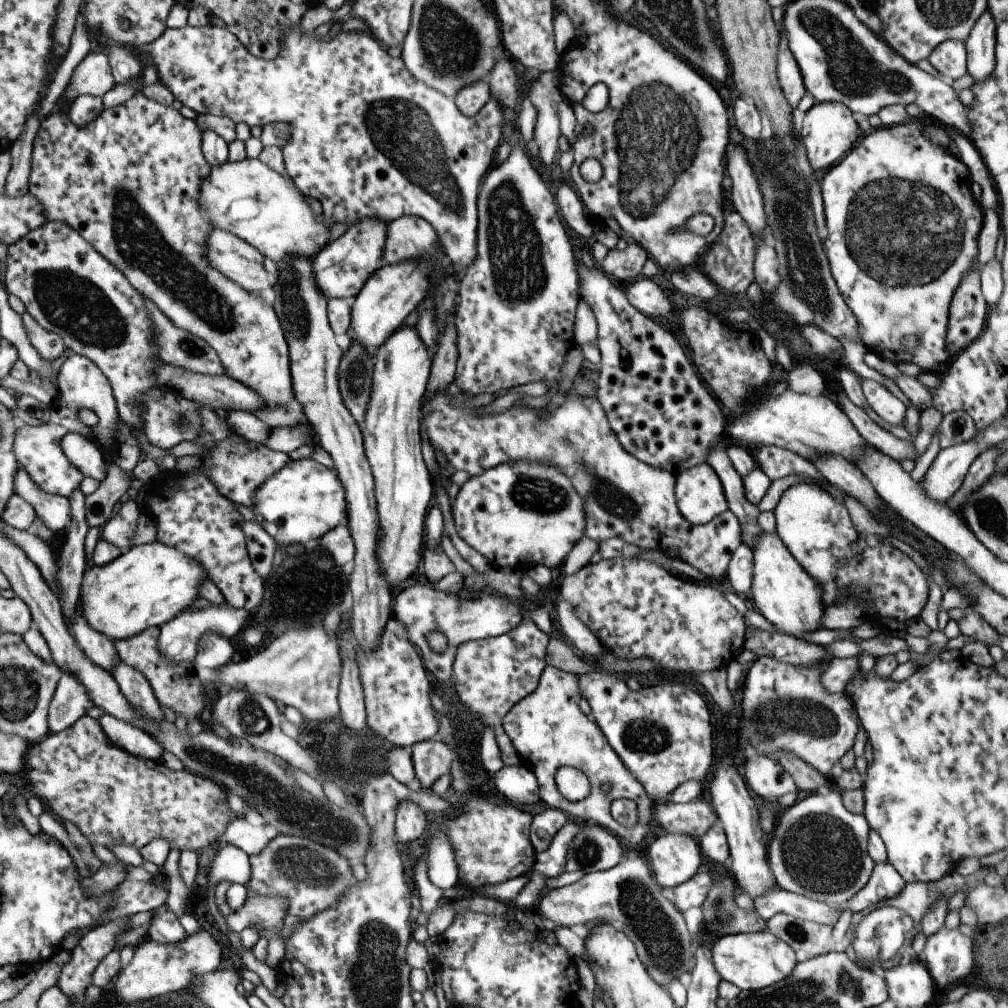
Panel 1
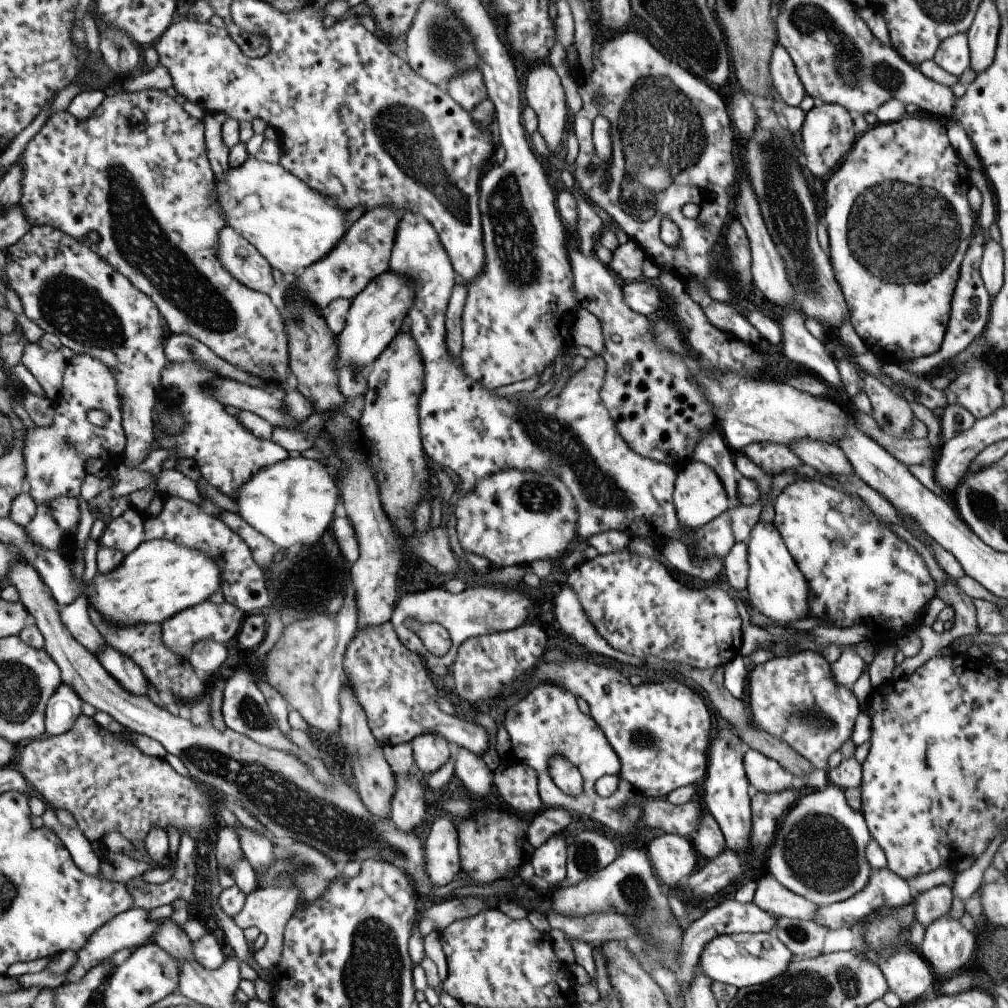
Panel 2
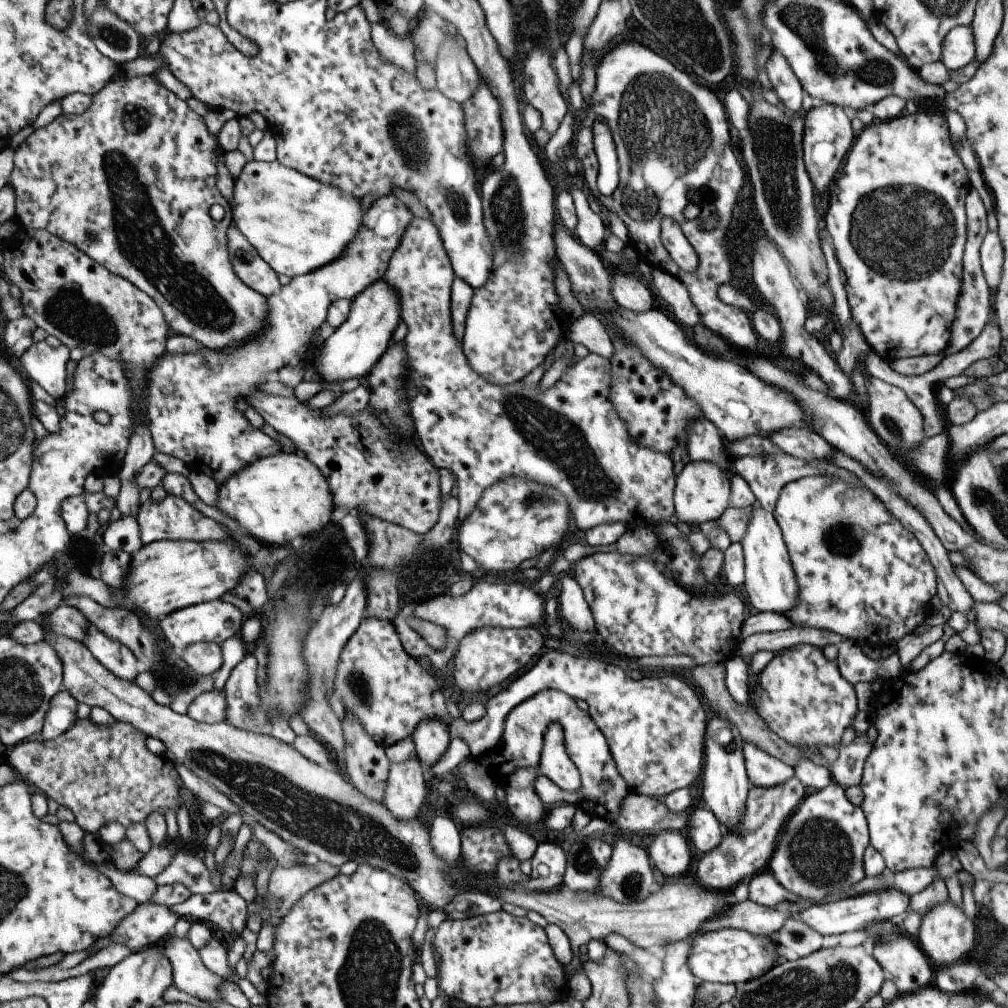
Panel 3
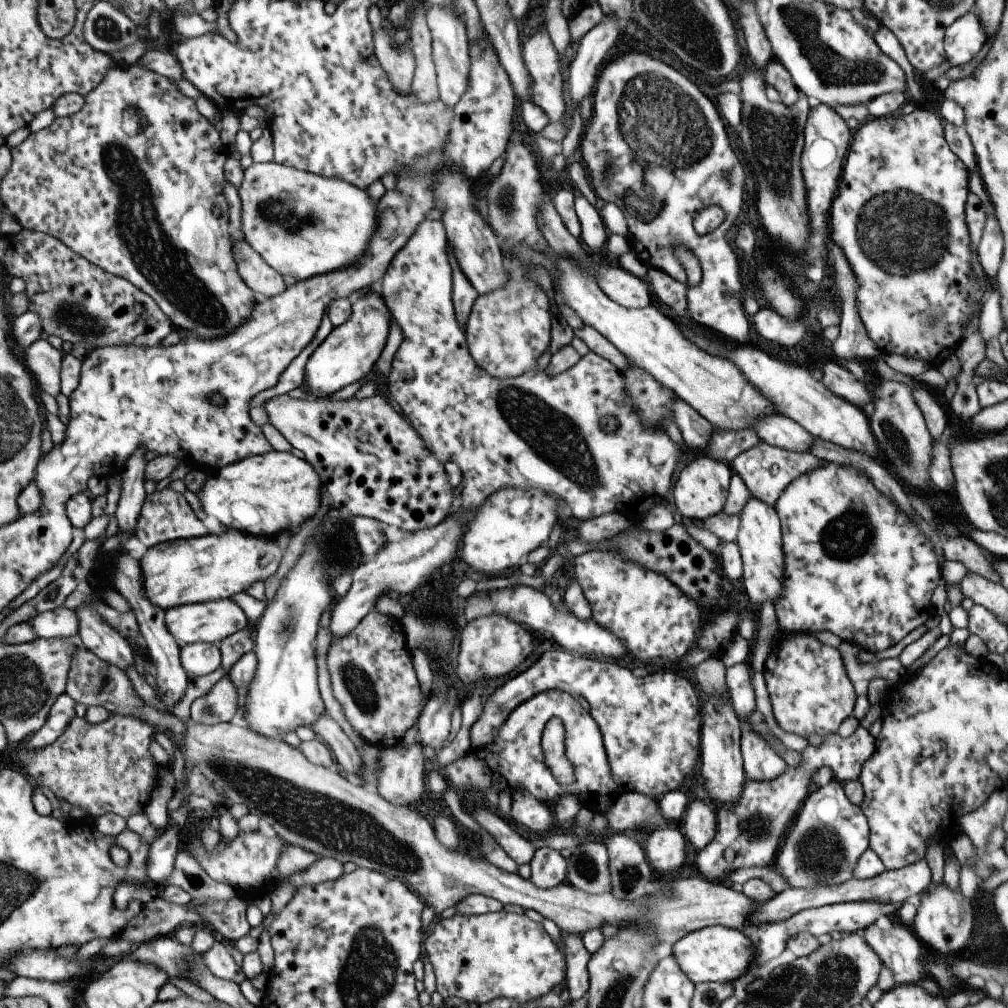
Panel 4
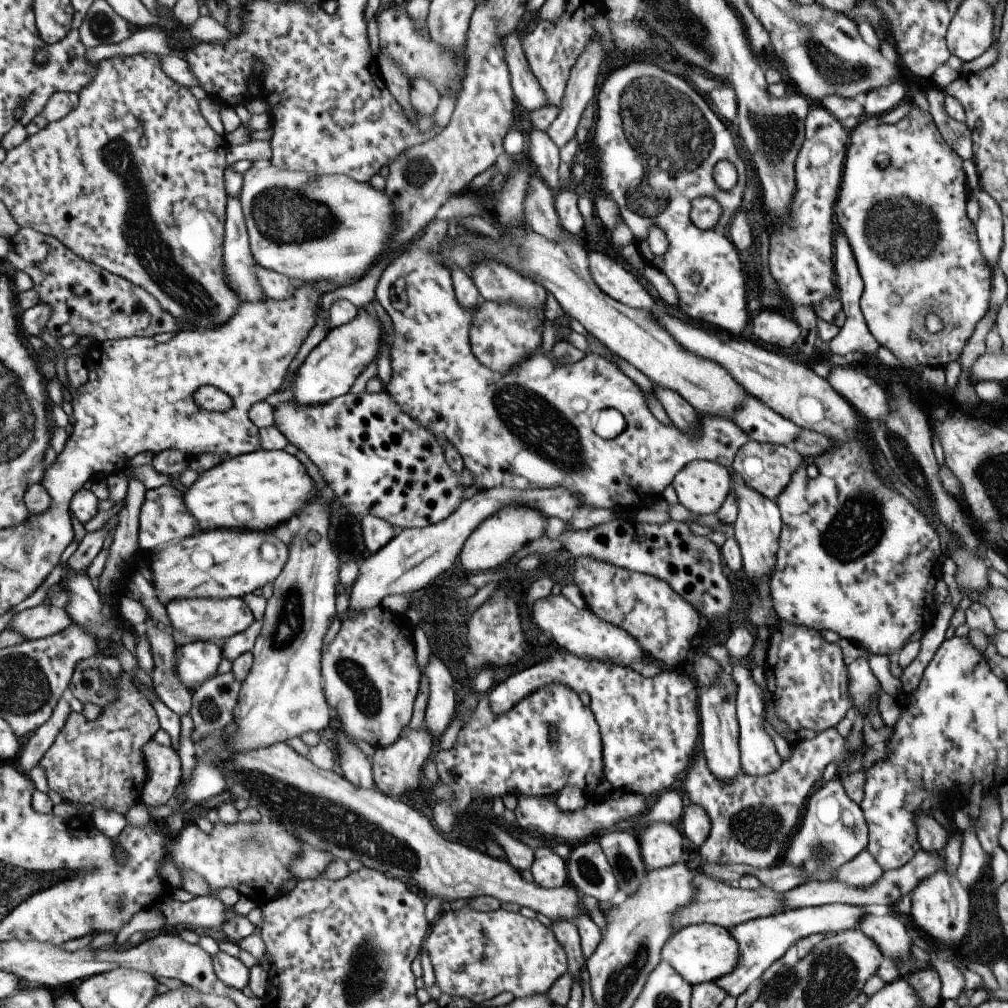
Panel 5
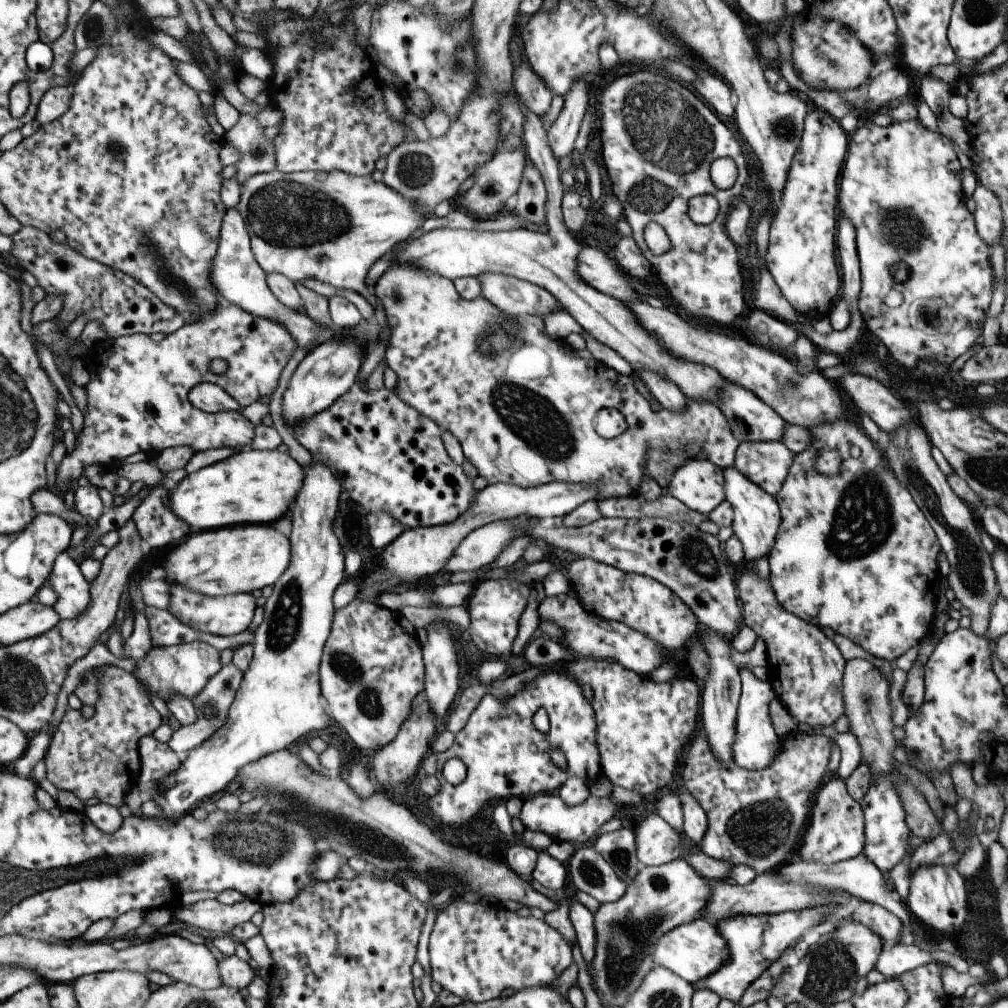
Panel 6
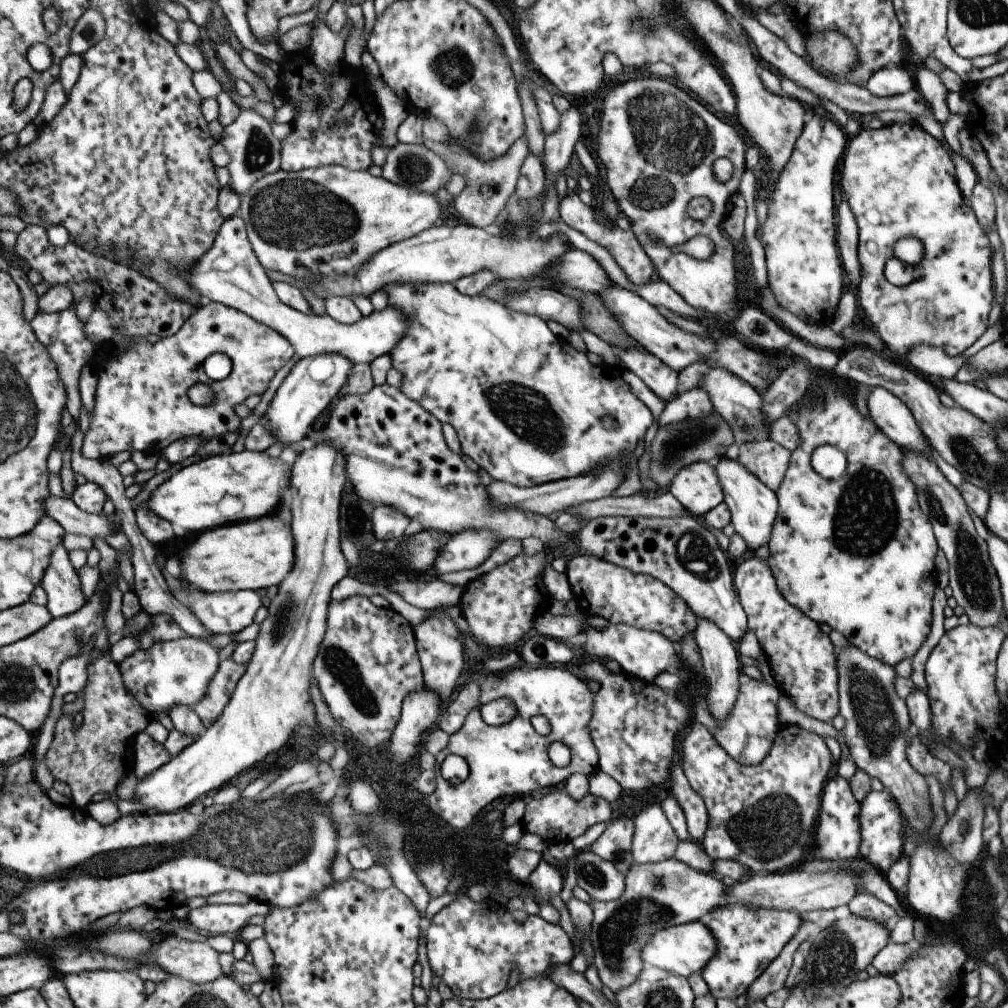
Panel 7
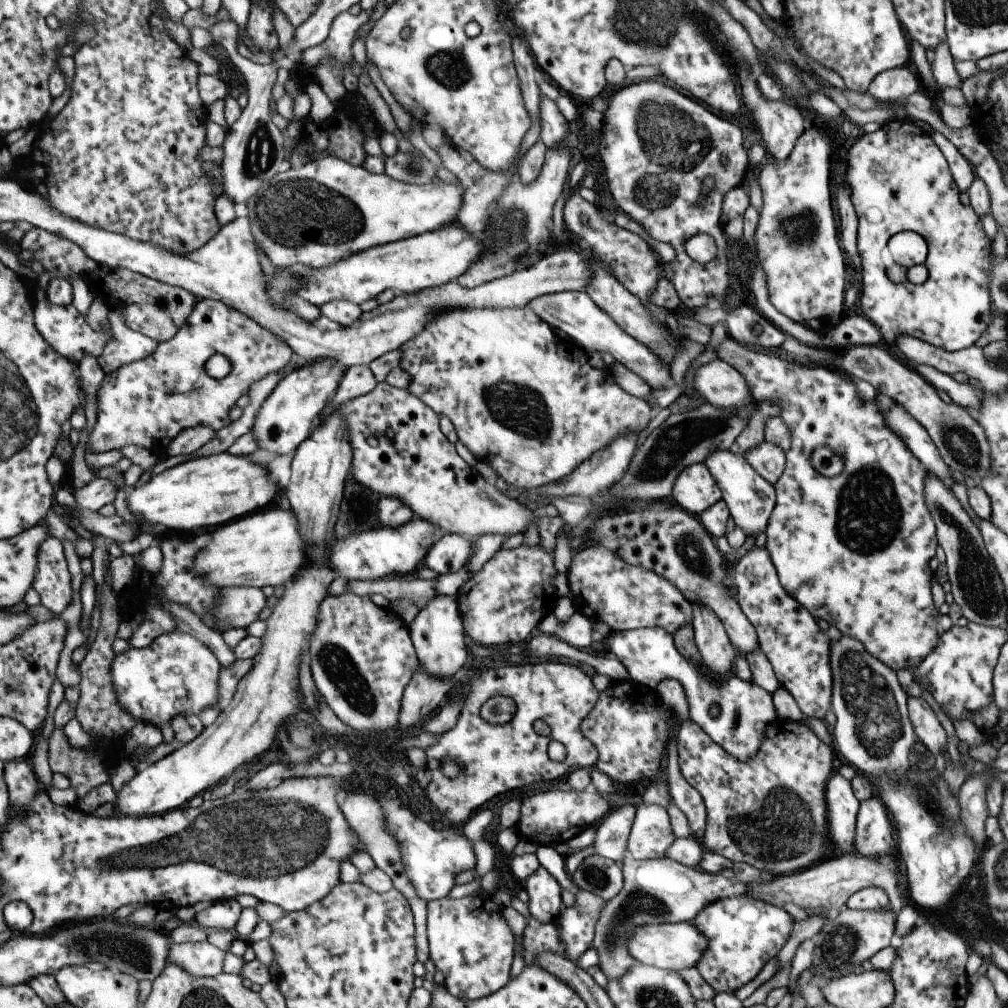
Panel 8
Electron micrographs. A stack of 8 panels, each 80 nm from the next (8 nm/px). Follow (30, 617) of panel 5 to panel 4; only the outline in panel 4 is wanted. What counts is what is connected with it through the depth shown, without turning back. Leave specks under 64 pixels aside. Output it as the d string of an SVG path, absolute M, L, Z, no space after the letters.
M67 605L47 611L30 620L39 637L78 638L80 634L80 620L77 610Z

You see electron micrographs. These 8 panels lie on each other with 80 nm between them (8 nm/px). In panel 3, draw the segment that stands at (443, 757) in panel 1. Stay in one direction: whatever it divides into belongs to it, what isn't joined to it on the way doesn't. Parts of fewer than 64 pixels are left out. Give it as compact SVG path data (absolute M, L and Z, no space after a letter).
M427 719L412 736L420 763L431 769L449 750L449 728L443 721Z

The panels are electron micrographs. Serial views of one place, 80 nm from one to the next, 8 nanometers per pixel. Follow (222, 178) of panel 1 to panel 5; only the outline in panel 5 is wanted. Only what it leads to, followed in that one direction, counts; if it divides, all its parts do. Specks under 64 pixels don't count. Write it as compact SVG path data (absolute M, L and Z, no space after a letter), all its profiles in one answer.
M272 162L258 163L253 165L245 172L245 181L240 194L240 199L244 208L248 233L252 244L252 253L256 258L256 262L260 262L265 268L272 271L279 271L286 277L293 280L302 280L305 283L316 283L317 281L325 281L327 283L337 283L339 286L353 284L361 280L366 272L378 262L378 256L384 253L388 242L400 231L400 218L397 216L398 208L395 208L395 201L384 190L379 192L369 183L361 183L347 175L321 175L307 172L294 171L291 169L280 169Z

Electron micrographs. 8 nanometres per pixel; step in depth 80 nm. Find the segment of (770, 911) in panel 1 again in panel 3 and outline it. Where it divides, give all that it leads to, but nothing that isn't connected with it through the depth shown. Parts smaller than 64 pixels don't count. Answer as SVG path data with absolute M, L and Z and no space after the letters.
M768 871L751 876L747 882L748 899L764 907L779 907L785 903L793 903L797 896L786 891Z

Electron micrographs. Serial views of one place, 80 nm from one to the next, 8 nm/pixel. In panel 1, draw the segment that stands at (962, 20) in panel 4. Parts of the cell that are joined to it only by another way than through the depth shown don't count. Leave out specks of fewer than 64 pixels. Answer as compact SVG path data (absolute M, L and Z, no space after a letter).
M943 41L927 55L926 59L943 81L951 82L966 73L964 41Z

